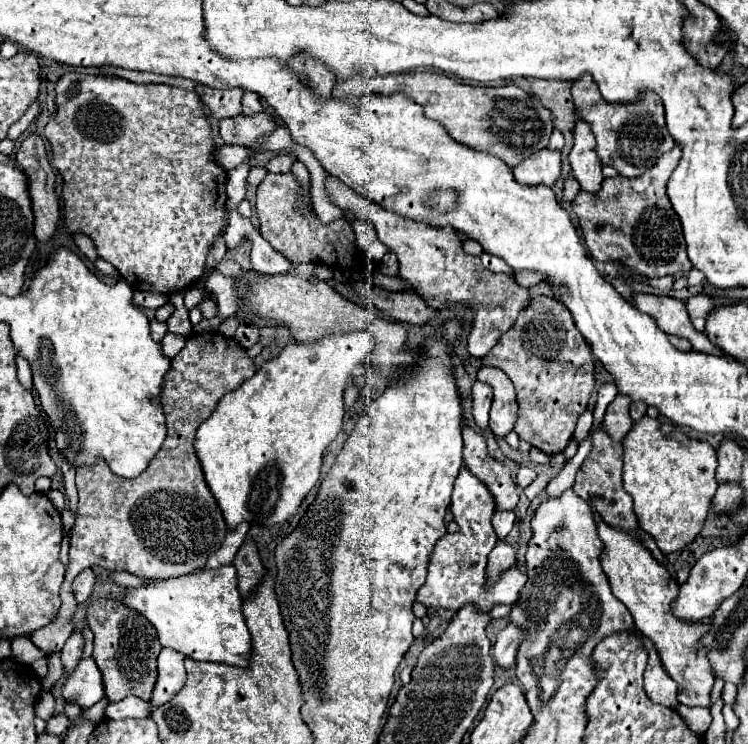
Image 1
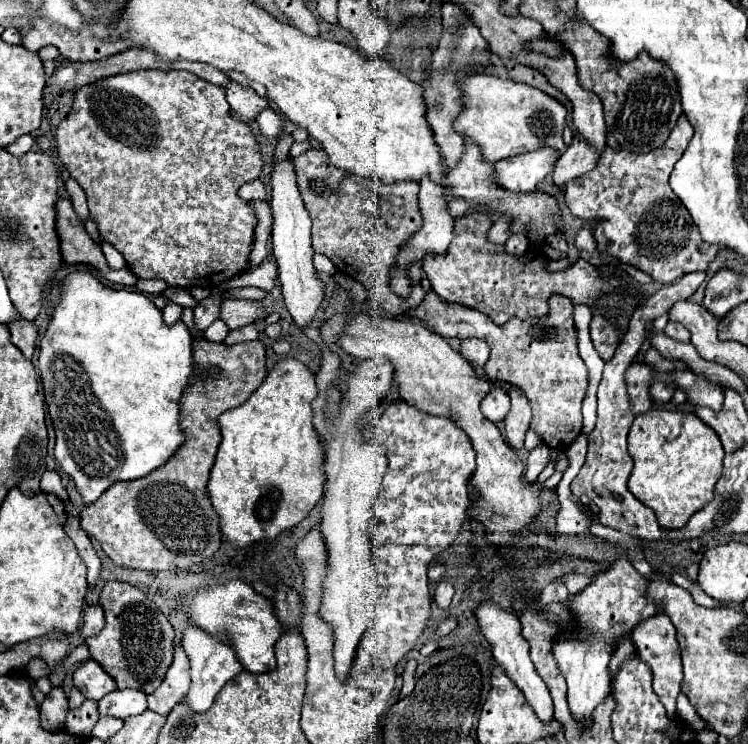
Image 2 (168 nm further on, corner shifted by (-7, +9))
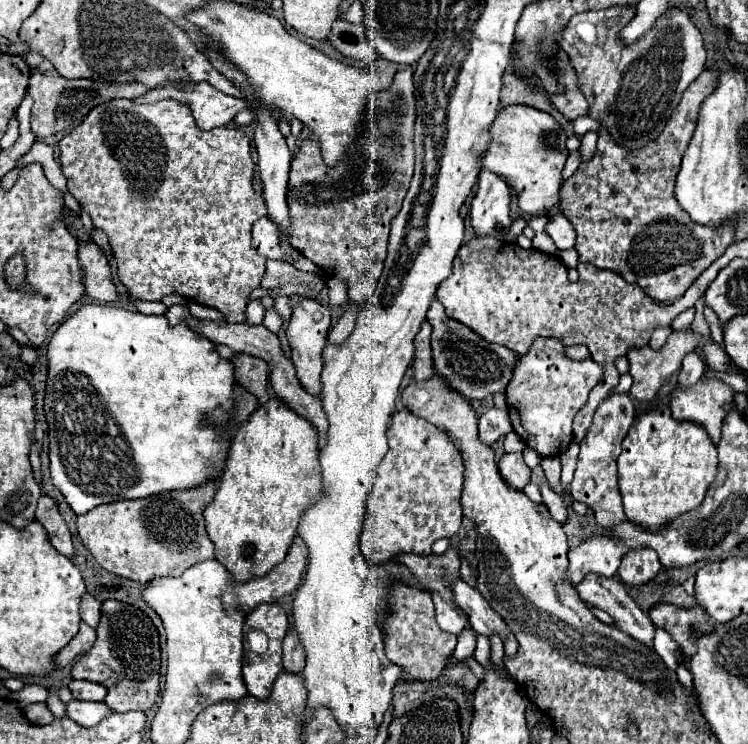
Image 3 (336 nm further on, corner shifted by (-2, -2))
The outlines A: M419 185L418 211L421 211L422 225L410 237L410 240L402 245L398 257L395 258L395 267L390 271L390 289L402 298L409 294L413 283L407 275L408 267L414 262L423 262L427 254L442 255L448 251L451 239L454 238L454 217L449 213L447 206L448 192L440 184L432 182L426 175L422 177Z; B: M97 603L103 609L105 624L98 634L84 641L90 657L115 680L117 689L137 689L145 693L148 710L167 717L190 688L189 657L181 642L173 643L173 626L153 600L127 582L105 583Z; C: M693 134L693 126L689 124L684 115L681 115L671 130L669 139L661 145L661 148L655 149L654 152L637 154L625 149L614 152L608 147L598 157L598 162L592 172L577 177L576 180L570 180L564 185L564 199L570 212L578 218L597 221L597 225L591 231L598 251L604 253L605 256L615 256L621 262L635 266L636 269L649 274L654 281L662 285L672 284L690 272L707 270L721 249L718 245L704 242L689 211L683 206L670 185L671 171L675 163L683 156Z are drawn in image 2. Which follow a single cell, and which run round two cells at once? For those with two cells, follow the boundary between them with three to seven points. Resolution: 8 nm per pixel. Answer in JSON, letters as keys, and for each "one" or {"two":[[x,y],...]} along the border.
{"A":"one","B":{"two":[[174,644],[171,663],[166,669],[164,677],[159,685],[147,695]]},"C":"one"}

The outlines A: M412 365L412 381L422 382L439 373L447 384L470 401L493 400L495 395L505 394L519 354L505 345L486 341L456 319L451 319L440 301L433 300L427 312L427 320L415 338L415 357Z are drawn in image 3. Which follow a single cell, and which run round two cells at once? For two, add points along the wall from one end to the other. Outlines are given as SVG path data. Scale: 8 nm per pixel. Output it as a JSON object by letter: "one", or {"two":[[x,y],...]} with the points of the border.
{"A":{"two":[[426,320],[431,327],[429,345],[434,372]]}}

